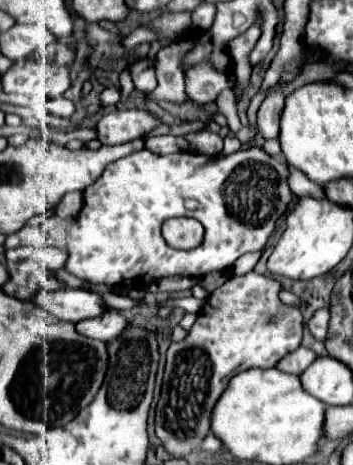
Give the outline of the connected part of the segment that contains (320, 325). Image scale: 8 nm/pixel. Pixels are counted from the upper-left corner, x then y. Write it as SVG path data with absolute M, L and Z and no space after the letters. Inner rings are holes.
M323 308L323 310L317 310L317 312L305 322L305 326L309 328L309 332L311 332L311 336L313 336L315 340L323 340L323 338L325 338L327 320L329 320L329 312L327 312L327 308Z

